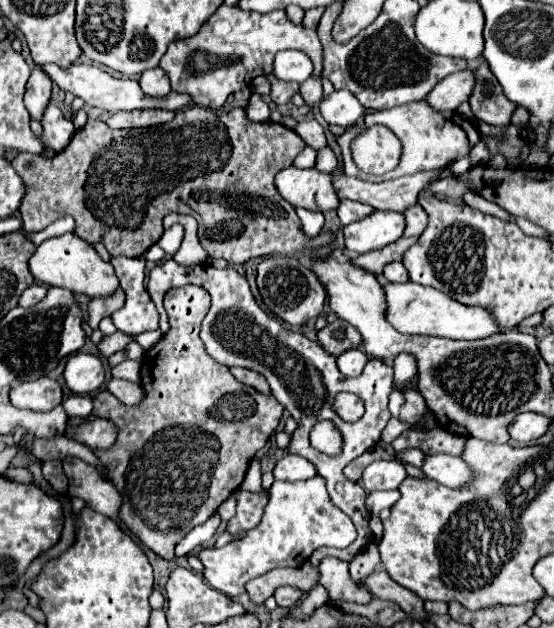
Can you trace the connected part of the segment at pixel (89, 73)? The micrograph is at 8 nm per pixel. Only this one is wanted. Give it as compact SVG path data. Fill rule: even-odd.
M46 64L42 66L44 72L64 90L64 92L72 92L74 96L82 98L88 106L96 106L102 108L106 112L120 112L120 110L144 110L144 108L164 108L164 110L180 110L184 108L190 98L184 94L180 96L178 92L170 92L164 98L152 98L146 96L138 84L138 80L132 78L114 78L108 72L104 72L98 66L92 64L72 64L70 68L58 68L56 64Z

